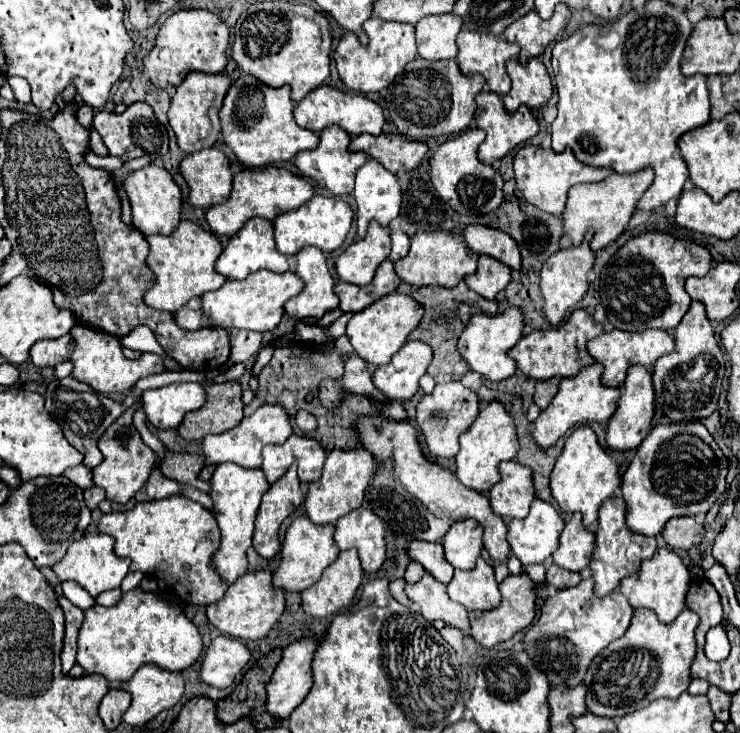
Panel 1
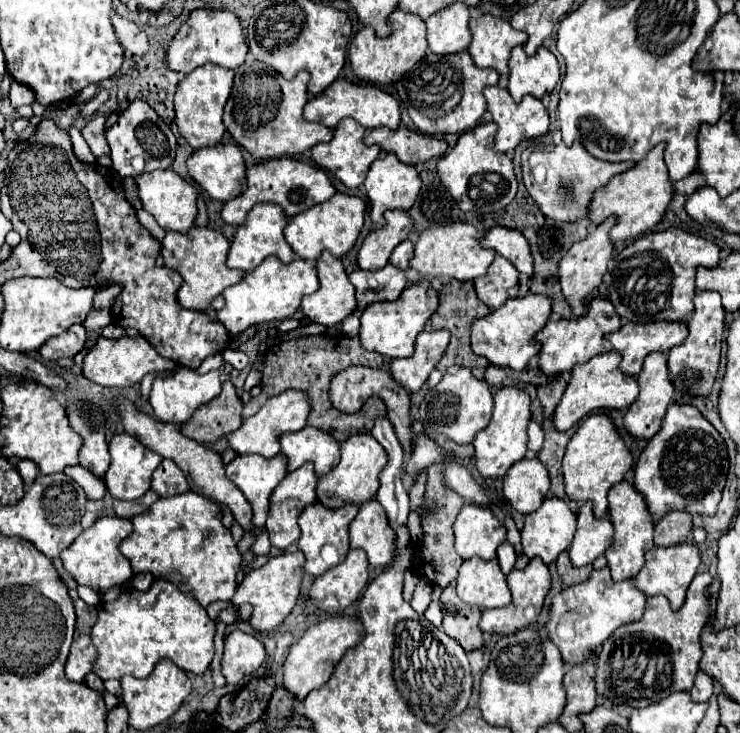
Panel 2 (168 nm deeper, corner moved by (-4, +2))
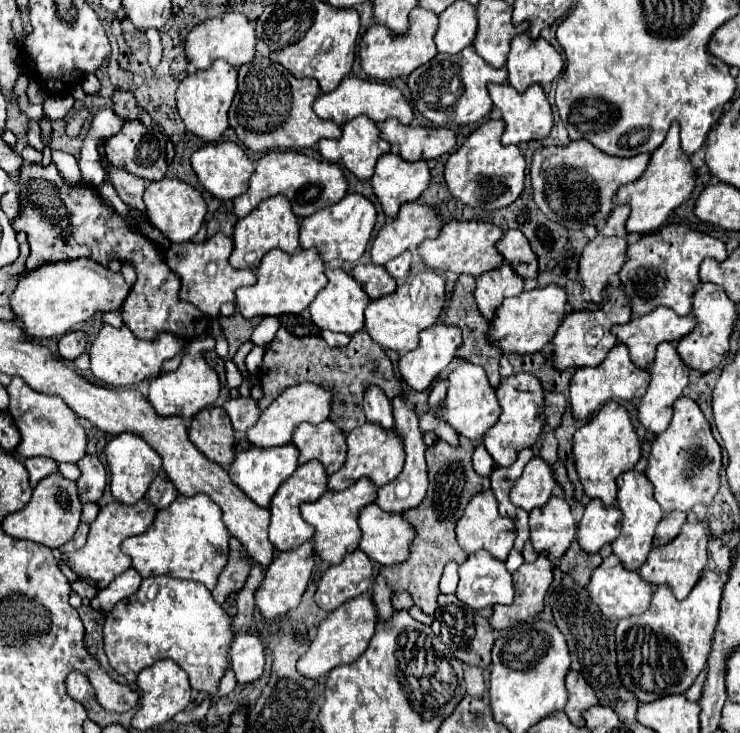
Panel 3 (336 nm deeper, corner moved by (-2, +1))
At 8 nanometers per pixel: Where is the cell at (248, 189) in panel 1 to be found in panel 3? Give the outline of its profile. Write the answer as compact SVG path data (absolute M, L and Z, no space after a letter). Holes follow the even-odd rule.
M268 151L264 157L256 161L256 169L250 177L248 191L234 199L232 213L236 217L246 217L262 199L282 193L288 197L294 215L302 219L320 211L322 207L328 207L340 201L346 195L346 187L348 185L346 185L342 169L330 161L316 161L296 151Z

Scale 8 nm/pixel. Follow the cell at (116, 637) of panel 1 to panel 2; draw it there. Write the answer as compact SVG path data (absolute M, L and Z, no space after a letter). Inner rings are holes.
M154 580L150 590L146 592L130 588L124 590L114 602L104 602L100 606L98 622L94 624L92 630L94 646L98 650L98 662L94 664L94 672L102 680L122 678L126 674L134 678L146 678L160 660L168 658L184 672L204 674L214 658L214 634L216 634L216 622L208 618L206 610L198 604L192 592L182 592L168 580Z

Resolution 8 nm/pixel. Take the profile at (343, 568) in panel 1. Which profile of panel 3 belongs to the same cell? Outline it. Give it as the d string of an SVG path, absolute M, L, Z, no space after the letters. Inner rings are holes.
M360 549L348 553L340 565L330 567L314 593L314 601L326 612L338 609L348 599L366 593L372 585L372 561Z

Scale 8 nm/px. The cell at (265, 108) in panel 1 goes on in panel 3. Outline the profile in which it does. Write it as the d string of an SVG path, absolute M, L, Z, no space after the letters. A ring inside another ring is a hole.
M256 55L254 61L238 69L238 91L228 111L228 123L238 139L254 153L272 149L306 149L320 139L338 139L342 133L340 127L332 121L320 119L312 111L318 93L320 87L316 79L296 79L280 63Z

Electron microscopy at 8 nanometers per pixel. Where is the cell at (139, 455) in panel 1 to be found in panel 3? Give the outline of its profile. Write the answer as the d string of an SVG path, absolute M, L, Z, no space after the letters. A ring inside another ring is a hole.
M120 433L118 437L114 437L108 445L106 445L106 459L108 459L108 469L110 469L110 489L112 495L116 497L116 501L124 503L124 505L134 505L136 501L140 501L150 483L154 481L154 477L158 475L162 461L160 455L148 447L148 443L144 443L144 439L130 435L130 433Z

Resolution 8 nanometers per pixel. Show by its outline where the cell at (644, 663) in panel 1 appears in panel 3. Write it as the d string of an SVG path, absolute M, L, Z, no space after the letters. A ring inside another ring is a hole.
M704 571L690 595L684 601L676 601L672 591L666 585L660 585L654 589L652 603L644 615L638 617L626 617L616 627L616 665L620 669L620 681L640 703L650 703L666 695L686 693L686 689L694 683L698 673L706 667L706 657L710 653L710 641L714 627L718 623L718 605L722 597L724 583L720 581L718 573Z

